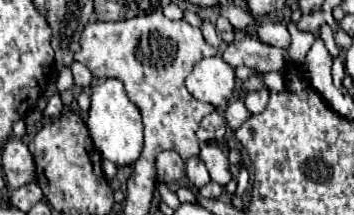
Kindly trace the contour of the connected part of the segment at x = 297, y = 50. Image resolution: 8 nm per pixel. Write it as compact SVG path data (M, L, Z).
M290 22L287 28L291 35L291 45L289 45L289 49L287 49L287 51L289 51L289 57L291 57L293 63L303 63L303 59L305 59L307 51L311 49L315 37L313 37L311 33L301 33L301 31L297 31L297 27L293 22Z

